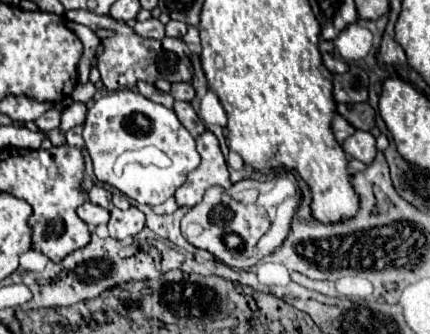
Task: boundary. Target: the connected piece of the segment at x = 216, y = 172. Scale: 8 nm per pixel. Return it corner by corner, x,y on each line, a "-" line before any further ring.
204,131
196,139
196,149
202,157
202,163
188,175
186,183
176,191
176,201
182,207
198,205
208,187
220,185
224,189
230,189
230,185
232,185
218,139
214,137
214,133

